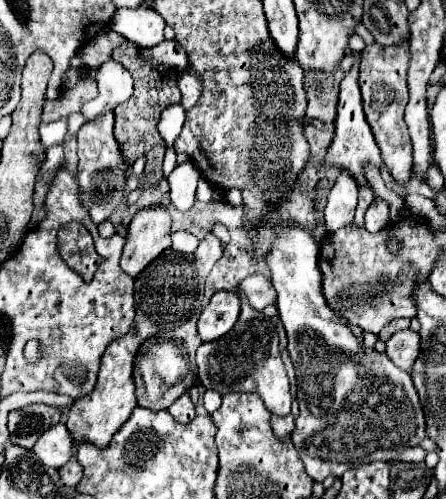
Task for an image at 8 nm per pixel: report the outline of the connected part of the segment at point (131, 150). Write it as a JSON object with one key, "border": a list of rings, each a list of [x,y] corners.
{"border":[[[123,41],[119,47],[115,47],[111,57],[121,61],[123,65],[127,65],[127,69],[131,71],[133,81],[135,81],[135,91],[133,91],[131,99],[117,105],[115,111],[113,111],[115,113],[115,139],[119,141],[121,153],[127,159],[127,169],[131,169],[131,165],[137,161],[139,155],[147,157],[145,175],[151,181],[151,185],[157,187],[159,181],[163,179],[161,163],[163,163],[163,155],[165,155],[165,149],[167,149],[163,137],[157,131],[157,123],[159,123],[163,109],[167,109],[169,105],[181,103],[181,91],[177,87],[179,73],[169,65],[157,63],[153,59],[143,59],[141,53],[139,53],[139,47],[131,41]]]}

